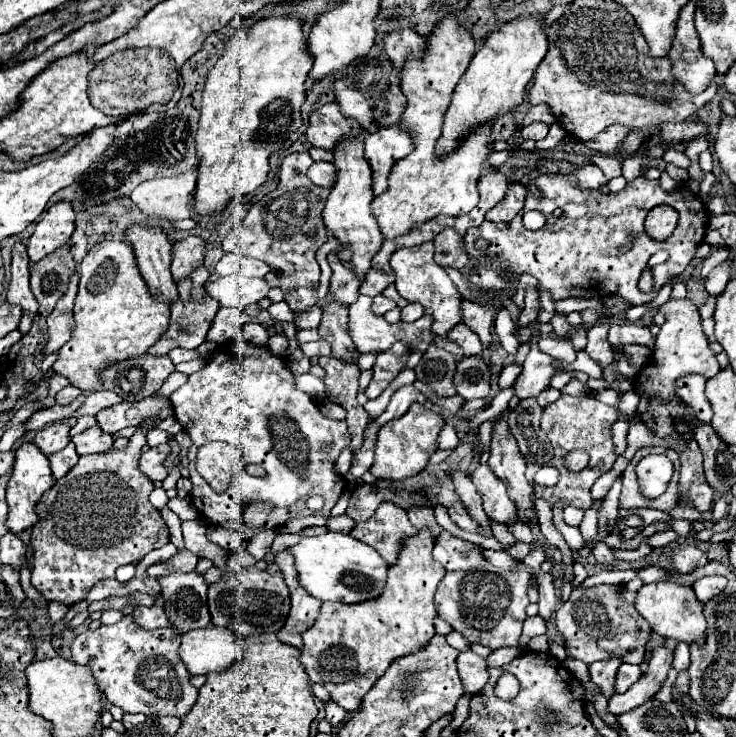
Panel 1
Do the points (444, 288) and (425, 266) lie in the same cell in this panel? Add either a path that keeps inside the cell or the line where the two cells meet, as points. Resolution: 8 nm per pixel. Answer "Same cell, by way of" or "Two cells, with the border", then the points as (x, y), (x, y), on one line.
Same cell, by way of (436, 275)

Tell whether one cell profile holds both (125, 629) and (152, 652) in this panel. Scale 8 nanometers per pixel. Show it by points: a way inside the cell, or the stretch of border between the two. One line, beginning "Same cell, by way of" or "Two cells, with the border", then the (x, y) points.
Same cell, by way of (147, 647), (150, 653)

